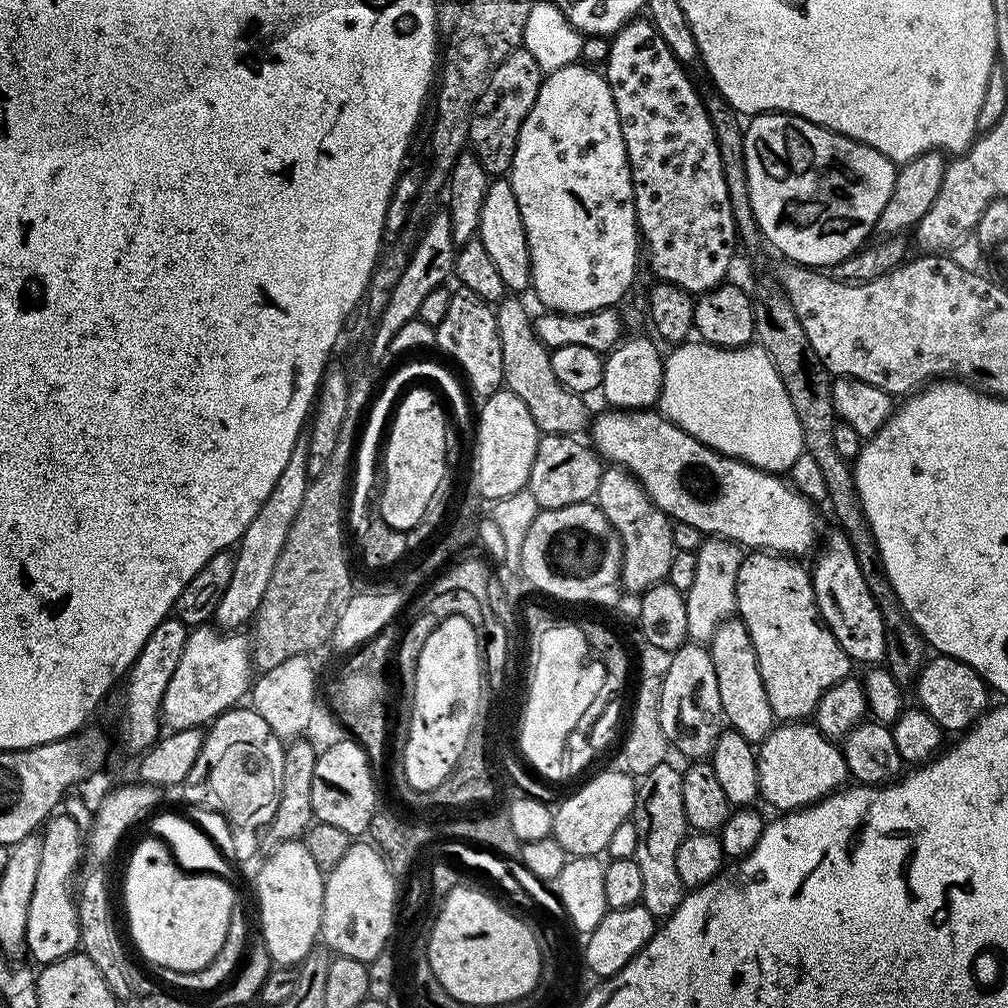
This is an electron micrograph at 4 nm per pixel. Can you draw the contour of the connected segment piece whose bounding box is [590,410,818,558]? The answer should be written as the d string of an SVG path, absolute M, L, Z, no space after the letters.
M607 410L590 424L591 447L609 465L619 466L631 472L636 481L646 490L649 498L673 521L690 522L698 526L702 534L721 540L731 540L748 550L763 550L804 558L817 547L816 512L813 501L805 498L787 479L764 472L749 464L724 456L713 448L706 447L698 438L686 434L674 422L667 420L656 410Z

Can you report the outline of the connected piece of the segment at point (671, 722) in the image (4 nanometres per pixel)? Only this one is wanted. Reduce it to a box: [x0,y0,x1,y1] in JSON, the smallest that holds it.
[659,642,723,759]

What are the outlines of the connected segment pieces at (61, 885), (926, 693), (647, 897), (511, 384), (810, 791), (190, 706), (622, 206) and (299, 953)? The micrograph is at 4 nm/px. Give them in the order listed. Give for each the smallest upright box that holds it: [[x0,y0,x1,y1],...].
[[26,814,86,965],[914,654,990,734],[630,762,690,918],[494,298,590,436],[756,722,849,814],[160,626,254,729],[510,62,642,315],[256,839,325,966]]

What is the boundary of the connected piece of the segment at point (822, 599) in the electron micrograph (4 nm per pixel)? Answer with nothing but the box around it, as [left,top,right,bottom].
[810,530,884,665]

